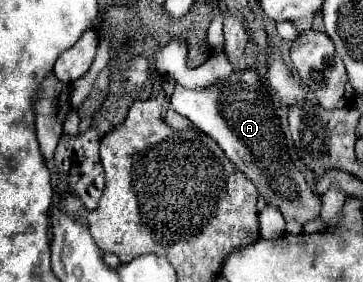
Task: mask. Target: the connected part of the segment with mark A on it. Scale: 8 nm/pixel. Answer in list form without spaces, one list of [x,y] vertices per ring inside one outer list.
[[[257,70],[235,72],[213,86],[197,90],[175,86],[169,104],[175,112],[191,120],[193,126],[211,136],[223,148],[225,156],[255,184],[259,196],[263,196],[267,204],[279,206],[285,218],[293,218],[299,224],[319,218],[321,196],[307,188],[303,174],[299,174],[297,166],[291,162],[279,116]]]

